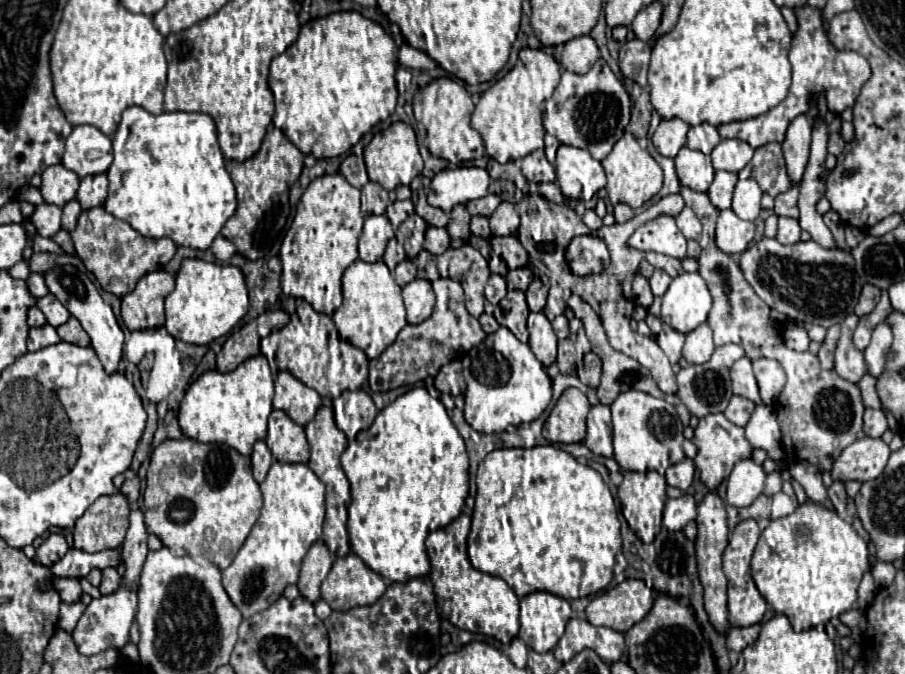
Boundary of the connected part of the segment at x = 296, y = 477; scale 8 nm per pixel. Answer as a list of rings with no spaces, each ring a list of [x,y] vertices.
[[[275,461],[261,483],[263,509],[233,563],[221,571],[221,583],[233,605],[247,619],[275,603],[283,589],[297,583],[307,549],[321,537],[325,517],[325,485],[305,463]]]

